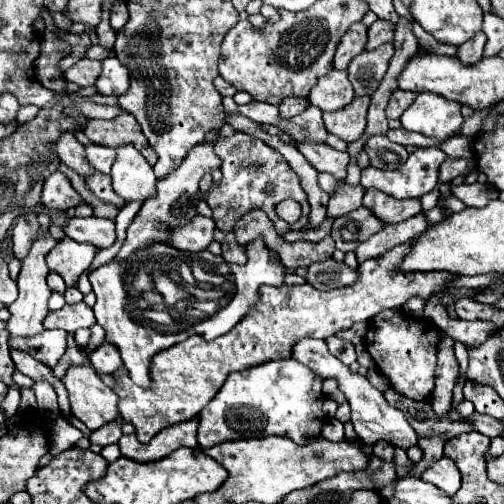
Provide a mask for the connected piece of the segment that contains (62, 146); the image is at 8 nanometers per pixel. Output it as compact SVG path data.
M64 133L56 143L56 151L60 155L60 161L64 165L68 165L72 171L76 171L80 177L86 179L86 175L90 175L90 171L94 171L94 167L90 167L90 163L86 163L84 145L80 145L74 135Z

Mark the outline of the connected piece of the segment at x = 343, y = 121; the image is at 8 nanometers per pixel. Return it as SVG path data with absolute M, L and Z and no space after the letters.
M356 97L346 109L324 113L324 123L330 133L344 141L356 141L364 133L366 127L366 111L368 111L370 99L368 97Z

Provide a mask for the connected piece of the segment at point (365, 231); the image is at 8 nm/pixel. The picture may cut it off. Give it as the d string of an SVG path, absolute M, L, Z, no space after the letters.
M358 207L356 211L350 211L342 217L338 217L332 225L332 239L336 243L336 249L348 253L356 251L356 247L378 233L382 229L382 221L376 219L366 207Z

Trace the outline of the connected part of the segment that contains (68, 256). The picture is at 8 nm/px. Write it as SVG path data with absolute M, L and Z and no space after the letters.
M64 237L58 241L58 247L52 247L46 263L50 271L56 271L64 279L66 287L76 287L80 273L90 267L94 255L96 247L90 247L90 243L78 243Z

